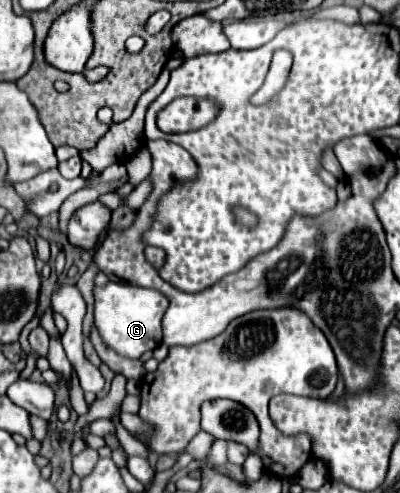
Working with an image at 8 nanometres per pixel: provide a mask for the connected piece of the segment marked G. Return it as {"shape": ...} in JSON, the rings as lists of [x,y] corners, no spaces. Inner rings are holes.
{"shape":[[[112,283],[94,287],[94,319],[102,341],[118,355],[128,359],[140,359],[146,351],[160,345],[162,329],[160,321],[168,309],[168,299],[156,289],[134,287],[128,283]]]}

